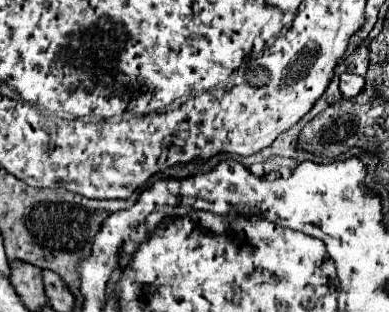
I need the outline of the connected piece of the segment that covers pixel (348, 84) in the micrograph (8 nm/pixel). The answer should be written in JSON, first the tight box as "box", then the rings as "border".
{"box":[339,73,363,97],"border":[[[343,73],[339,77],[339,89],[341,89],[343,97],[355,97],[363,91],[363,77],[353,75],[353,73]]]}

